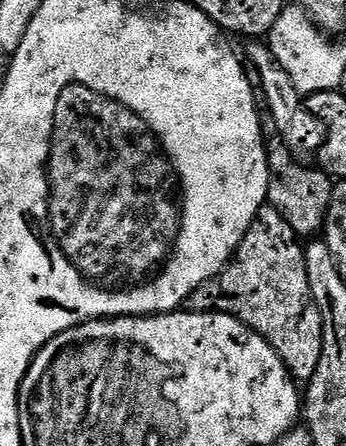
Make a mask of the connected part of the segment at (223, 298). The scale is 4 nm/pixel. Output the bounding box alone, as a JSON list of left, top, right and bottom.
[187,205,323,384]

